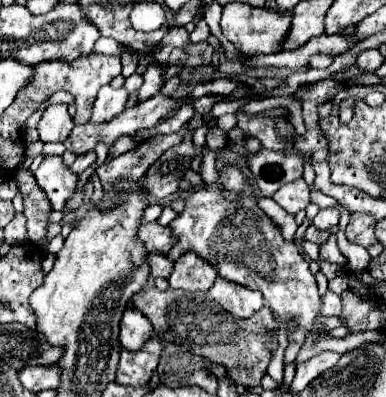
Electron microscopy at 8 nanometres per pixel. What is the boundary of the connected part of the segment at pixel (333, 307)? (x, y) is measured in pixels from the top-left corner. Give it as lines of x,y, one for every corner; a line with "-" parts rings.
327,291
323,295
323,307
321,307
323,315
325,317
331,317
331,315
339,315
343,311
343,303
341,303
341,295
333,293
333,291

